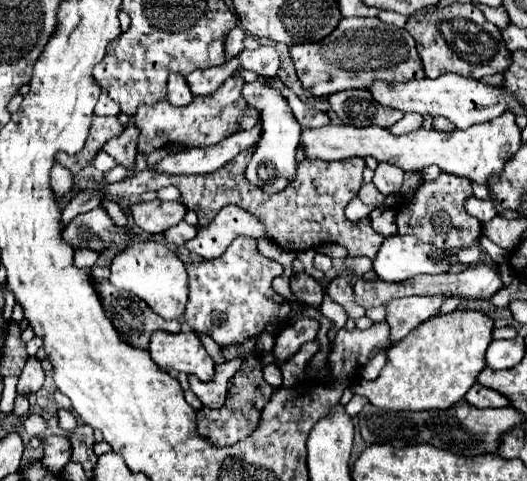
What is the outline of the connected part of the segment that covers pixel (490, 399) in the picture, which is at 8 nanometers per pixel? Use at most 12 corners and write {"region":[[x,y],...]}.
{"region":[[475,383],[465,401],[475,407],[509,407],[505,395]]}

